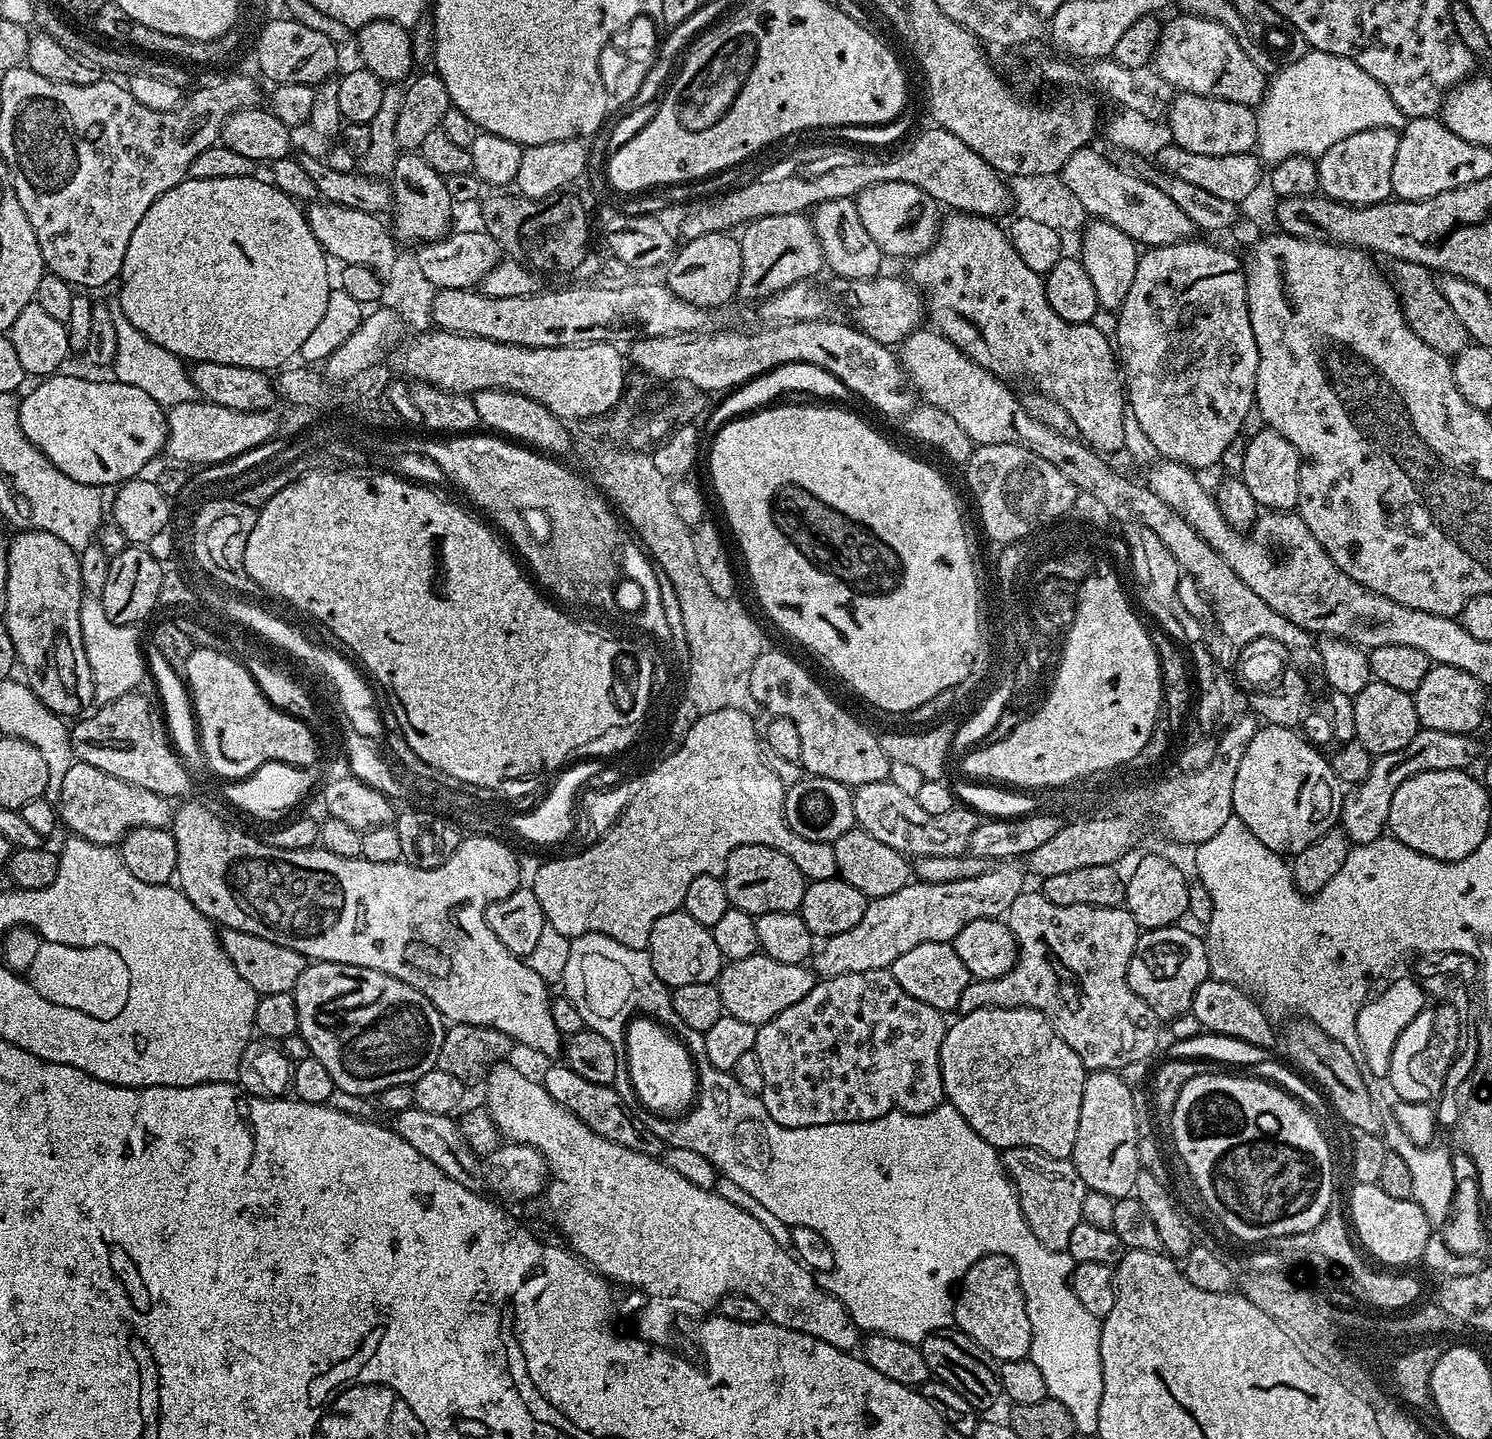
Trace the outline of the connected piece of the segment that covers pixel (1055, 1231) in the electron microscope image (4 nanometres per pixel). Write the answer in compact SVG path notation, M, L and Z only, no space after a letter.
M1033 1148L1003 1149L1002 1159L1004 1169L1016 1188L1022 1214L1030 1230L1034 1230L1034 1238L1050 1250L1065 1251L1070 1242L1070 1230L1082 1222L1082 1198L1086 1198L1088 1193L1071 1159L1050 1158Z

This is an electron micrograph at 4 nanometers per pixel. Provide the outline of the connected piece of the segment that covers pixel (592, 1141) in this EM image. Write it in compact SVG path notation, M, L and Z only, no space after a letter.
M501 1062L489 1067L488 1074L482 1081L485 1100L483 1100L483 1103L488 1109L490 1118L494 1118L494 1126L505 1141L514 1144L528 1144L544 1155L544 1159L548 1161L551 1179L546 1185L542 1200L548 1203L548 1212L552 1215L553 1222L560 1227L561 1234L564 1235L565 1241L563 1240L563 1243L575 1252L581 1260L591 1264L595 1272L599 1272L605 1280L613 1285L625 1284L628 1288L637 1288L638 1291L645 1292L645 1297L669 1296L672 1299L683 1301L688 1306L690 1304L698 1306L701 1303L711 1303L716 1306L726 1296L733 1294L748 1296L751 1300L758 1302L758 1306L762 1307L764 1317L769 1323L780 1325L784 1329L798 1330L799 1333L810 1334L812 1337L816 1337L820 1341L844 1351L853 1351L854 1346L859 1345L859 1328L850 1319L844 1304L832 1293L825 1291L818 1282L816 1284L815 1275L800 1264L799 1259L791 1251L785 1250L776 1244L771 1234L762 1226L762 1222L758 1222L757 1218L752 1217L750 1213L740 1209L733 1202L728 1202L725 1198L720 1197L715 1190L708 1189L707 1192L706 1189L699 1188L694 1181L687 1180L678 1169L663 1164L665 1162L663 1159L647 1156L644 1152L635 1152L629 1148L623 1148L618 1142L614 1142L610 1138L602 1138L598 1134L594 1134L594 1130L590 1130L590 1126L586 1126L586 1122L582 1122L574 1114L567 1112L558 1102L554 1102L554 1098L550 1098L550 1094L544 1089L543 1083L539 1079L531 1080L526 1073L519 1072L514 1065L508 1063Z

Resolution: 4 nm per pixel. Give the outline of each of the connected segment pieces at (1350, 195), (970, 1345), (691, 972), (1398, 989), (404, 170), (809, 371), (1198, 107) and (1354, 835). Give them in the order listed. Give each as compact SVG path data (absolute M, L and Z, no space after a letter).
M1375 128L1350 134L1350 138L1342 138L1342 142L1334 142L1334 146L1318 158L1319 191L1343 204L1363 206L1384 203L1392 196L1394 154L1398 154L1399 141L1397 129Z
M953 1326L934 1330L918 1347L922 1358L926 1358L929 1373L950 1386L950 1390L958 1390L958 1394L962 1394L962 1398L966 1398L970 1406L984 1410L994 1407L1002 1400L997 1361L992 1359L989 1352L982 1350L982 1346L974 1342L974 1338L970 1338L959 1328Z
M683 910L666 914L654 922L646 951L654 974L672 990L678 986L694 986L694 982L713 983L726 963L718 950L718 942L714 942L712 929L702 926L702 922L694 922Z
M1400 976L1389 982L1380 993L1365 1000L1358 1014L1356 1029L1358 1042L1364 1060L1371 1067L1372 1075L1386 1075L1390 1070L1390 1054L1394 1054L1394 1042L1398 1042L1398 1034L1414 1022L1414 1018L1426 1006L1425 988L1419 979L1411 980L1408 976Z
M401 151L400 157L394 162L390 187L394 205L390 212L390 228L397 241L405 240L411 246L416 246L421 242L441 240L443 236L449 235L453 227L454 205L450 194L446 194L446 182L438 174L438 170L434 170L434 166L430 166L430 162L420 156L419 151Z
M786 363L780 367L776 367L769 372L765 372L761 376L741 385L732 393L729 393L726 399L716 410L715 408L709 413L706 422L705 431L710 434L718 432L731 419L735 419L746 413L755 411L761 407L765 407L773 403L774 398L784 396L786 394L806 394L808 398L819 400L818 398L834 398L836 402L846 402L844 400L851 399L852 393L844 382L835 378L834 374L830 374L828 370L823 370L820 366L811 365L810 363Z
M1180 92L1168 108L1166 125L1172 132L1171 143L1193 154L1242 154L1256 148L1256 112L1245 104Z
M1420 728L1414 738L1410 738L1410 742L1402 746L1402 750L1375 757L1370 766L1370 774L1366 774L1362 782L1351 785L1344 794L1344 805L1340 808L1338 824L1347 834L1349 841L1353 845L1365 844L1385 835L1390 802L1398 791L1398 786L1402 786L1406 778L1414 778L1414 774L1430 770L1471 769L1472 759L1476 756L1476 744L1472 739L1471 735L1462 732Z

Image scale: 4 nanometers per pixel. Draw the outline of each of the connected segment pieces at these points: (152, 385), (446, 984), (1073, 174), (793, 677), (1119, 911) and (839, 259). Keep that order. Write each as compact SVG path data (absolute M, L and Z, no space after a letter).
M119 301L108 304L110 318L113 319L115 334L115 362L112 365L113 377L120 384L135 386L145 391L150 398L163 408L180 405L197 397L191 373L185 363L162 346L150 341L140 330L131 325L130 320L122 313Z
M184 804L175 809L172 823L170 825L170 831L174 842L178 846L178 866L176 867L175 879L178 881L178 887L181 892L184 893L186 898L190 898L190 902L194 902L194 906L197 910L202 913L204 917L211 920L213 925L223 926L225 928L233 928L239 932L245 932L246 934L254 934L258 938L266 938L266 942L278 942L278 946L286 946L290 950L298 950L298 954L307 956L309 961L315 962L318 960L325 960L326 962L334 962L335 964L349 964L350 966L366 966L370 970L382 970L382 974L390 974L394 978L399 980L404 980L410 986L414 986L414 990L418 990L426 998L430 998L432 1005L437 1008L440 1015L444 1017L445 1021L451 1022L452 1024L469 1024L470 1026L486 1026L487 1028L493 1028L498 1030L502 1034L509 1036L517 1045L525 1044L528 1048L533 1048L536 1052L541 1052L544 1056L556 1056L559 1057L562 1052L562 1037L558 1026L554 1026L554 1018L550 1018L550 995L548 996L548 990L550 990L549 985L544 982L542 978L538 976L532 970L527 963L521 957L510 954L510 950L506 950L506 946L502 946L502 942L498 942L498 938L494 938L494 930L490 930L490 926L486 926L486 910L494 902L498 902L502 898L506 898L506 894L514 894L516 888L521 887L522 880L520 880L520 864L516 861L516 856L507 848L506 845L500 841L495 835L485 835L485 834L468 834L464 840L461 839L457 843L456 849L450 854L450 858L442 866L437 868L417 868L415 864L411 862L401 862L395 864L394 862L366 862L361 860L359 856L354 858L338 858L338 854L330 854L322 847L307 848L306 850L278 850L270 842L265 842L263 840L256 839L255 835L251 831L243 832L240 828L235 828L232 824L227 824L220 816L215 816L210 809L204 804Z
M1092 146L1079 148L1068 159L1062 173L1066 186L1082 202L1089 217L1110 221L1114 226L1118 226L1118 230L1122 230L1122 234L1135 240L1137 245L1148 248L1161 248L1167 244L1181 244L1184 240L1193 239L1194 226L1190 222L1190 218L1186 218L1185 212L1168 195L1162 194L1162 190L1158 190L1158 186L1148 184L1142 178L1133 176L1131 171L1125 170L1123 167L1121 167L1122 169L1115 168L1102 153L1095 152L1094 149L1095 147Z
M764 651L750 666L750 694L769 717L785 716L798 726L798 738L802 738L799 763L807 775L830 778L853 790L889 779L889 761L879 746L879 735L859 724L794 657Z
M1025 890L1010 902L1006 923L1016 936L1016 964L998 978L969 982L966 990L962 990L961 1013L983 1008L1036 1008L1054 1026L1062 1042L1078 1054L1085 1069L1093 1072L1114 1072L1130 1066L1130 1062L1149 1059L1160 1040L1162 1024L1154 1010L1130 990L1128 967L1142 929L1127 908L1054 906L1043 891Z
M838 198L817 204L810 219L818 242L822 246L827 271L832 271L830 273L833 277L856 280L881 275L882 253L880 247L878 242L874 242L874 238L870 238L866 226L862 226L862 218L858 218L855 199Z

